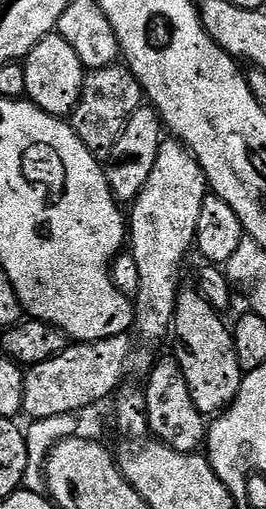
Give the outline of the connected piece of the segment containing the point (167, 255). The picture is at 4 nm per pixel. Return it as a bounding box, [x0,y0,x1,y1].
[127,137,210,343]

